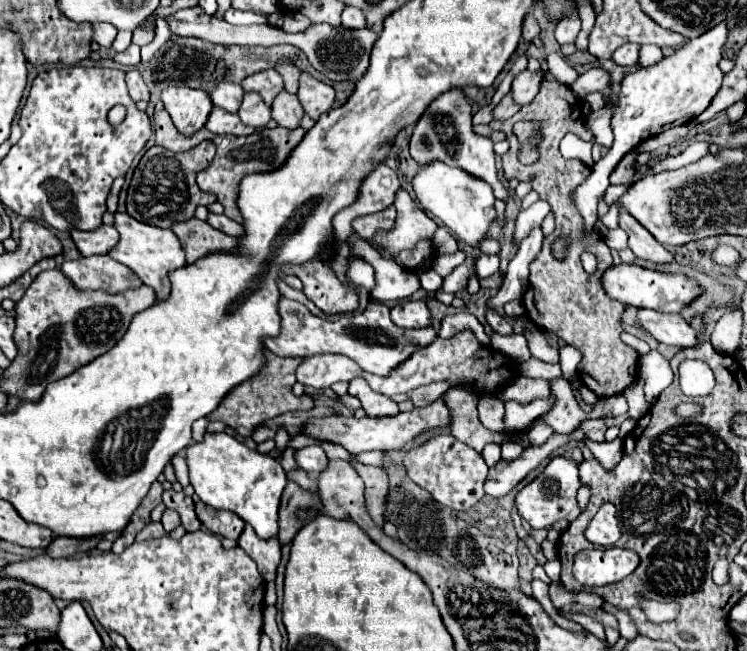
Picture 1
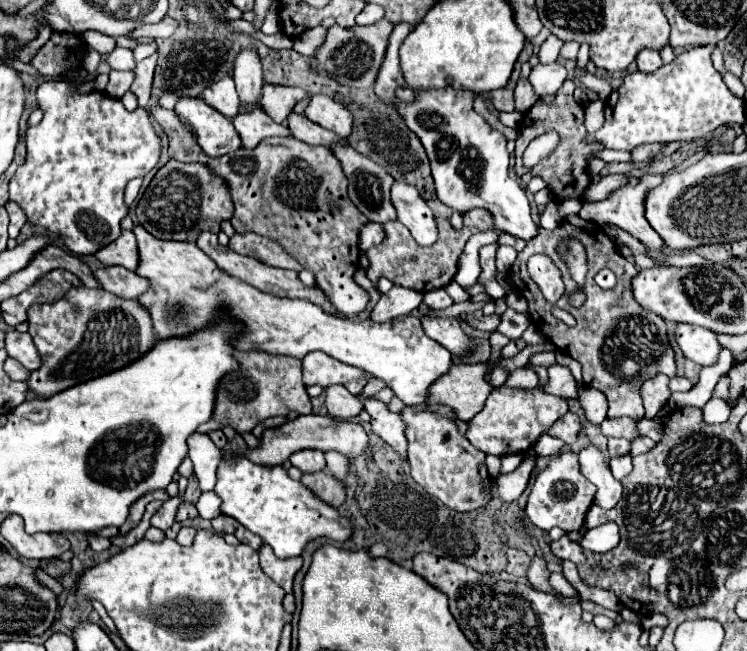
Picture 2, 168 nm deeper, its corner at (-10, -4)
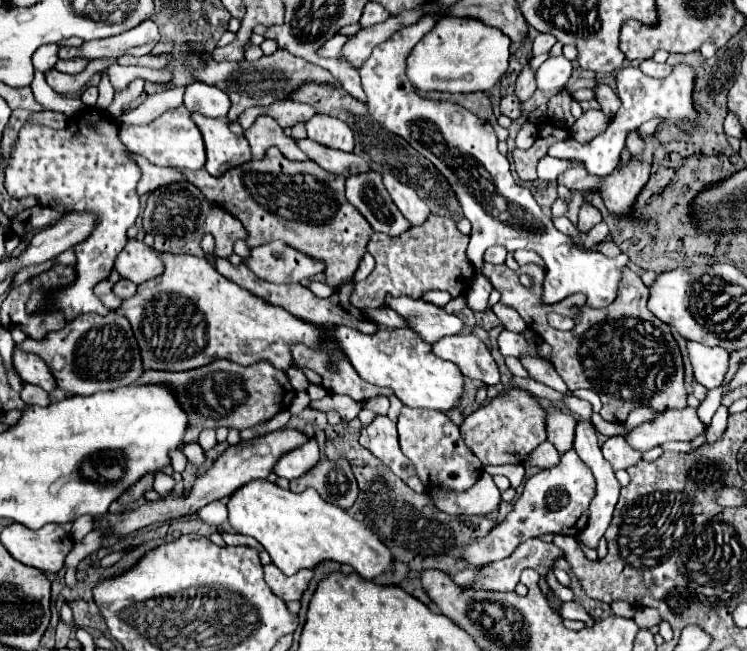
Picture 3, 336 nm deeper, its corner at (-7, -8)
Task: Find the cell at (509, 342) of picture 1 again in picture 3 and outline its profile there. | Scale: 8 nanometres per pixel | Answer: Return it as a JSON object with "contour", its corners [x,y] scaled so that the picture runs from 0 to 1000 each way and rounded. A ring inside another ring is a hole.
{"contour":[[[700,544],[700,547],[697,547],[697,559],[700,559],[700,565],[708,571],[711,581],[732,590],[735,596],[740,596],[740,599],[746,599],[746,602],[751,602],[751,605],[759,602],[756,587],[754,587],[751,578],[738,565],[738,559],[735,559],[732,553],[727,553],[727,550],[722,550],[722,547],[714,547],[714,544]]]}

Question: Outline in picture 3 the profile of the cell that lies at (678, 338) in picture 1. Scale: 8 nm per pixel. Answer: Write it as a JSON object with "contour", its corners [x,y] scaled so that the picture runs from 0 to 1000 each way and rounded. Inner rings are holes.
{"contour":[[[925,522],[920,525],[920,538],[933,587],[941,590],[946,599],[963,593],[976,562],[976,541],[963,531],[944,531]]]}

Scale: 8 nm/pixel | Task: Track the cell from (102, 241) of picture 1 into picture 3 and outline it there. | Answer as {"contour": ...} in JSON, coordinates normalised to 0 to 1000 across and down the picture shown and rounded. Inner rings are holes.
{"contour":[[[173,366],[170,378],[159,387],[154,399],[154,415],[159,418],[162,427],[189,436],[216,421],[216,399],[210,399],[210,390],[191,372]]]}

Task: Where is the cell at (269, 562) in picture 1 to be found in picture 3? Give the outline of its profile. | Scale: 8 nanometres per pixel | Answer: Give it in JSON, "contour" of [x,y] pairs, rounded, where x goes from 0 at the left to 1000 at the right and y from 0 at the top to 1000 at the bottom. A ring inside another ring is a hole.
{"contour":[[[368,866],[352,869],[355,879],[355,894],[357,900],[382,925],[387,922],[400,922],[406,906],[411,903],[411,894],[419,885],[419,876],[400,876],[392,885],[382,885]]]}

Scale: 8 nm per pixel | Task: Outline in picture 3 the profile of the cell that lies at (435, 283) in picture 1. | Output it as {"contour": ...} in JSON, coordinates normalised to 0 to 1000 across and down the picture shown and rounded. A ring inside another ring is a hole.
{"contour":[[[639,421],[625,445],[625,455],[628,455],[628,473],[631,476],[652,476],[652,461],[655,461],[655,452],[657,452],[660,439],[655,433],[652,424],[647,421]]]}

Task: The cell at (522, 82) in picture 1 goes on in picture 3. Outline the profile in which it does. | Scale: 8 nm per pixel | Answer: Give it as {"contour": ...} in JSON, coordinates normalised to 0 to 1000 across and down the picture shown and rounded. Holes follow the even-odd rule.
{"contour":[[[756,86],[732,89],[716,111],[719,135],[735,144],[746,144],[759,129],[762,117],[764,117],[764,95]]]}

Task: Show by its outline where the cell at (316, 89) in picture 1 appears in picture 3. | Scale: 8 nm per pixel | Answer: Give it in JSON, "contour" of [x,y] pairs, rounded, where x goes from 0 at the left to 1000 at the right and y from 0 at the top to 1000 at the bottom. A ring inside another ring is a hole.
{"contour":[[[422,175],[419,181],[408,187],[408,197],[411,197],[411,209],[427,221],[435,221],[451,230],[462,230],[462,233],[473,230],[473,221],[475,221],[473,203],[454,181],[446,181],[438,175]]]}

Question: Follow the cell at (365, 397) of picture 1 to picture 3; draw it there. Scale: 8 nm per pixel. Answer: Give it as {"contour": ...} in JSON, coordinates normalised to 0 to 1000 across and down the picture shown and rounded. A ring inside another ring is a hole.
{"contour":[[[502,639],[502,645],[491,657],[483,657],[481,679],[491,691],[497,691],[507,707],[513,707],[513,713],[518,713],[556,756],[569,756],[569,750],[564,750],[564,740],[553,725],[553,716],[534,688],[529,648],[523,648],[518,639]]]}

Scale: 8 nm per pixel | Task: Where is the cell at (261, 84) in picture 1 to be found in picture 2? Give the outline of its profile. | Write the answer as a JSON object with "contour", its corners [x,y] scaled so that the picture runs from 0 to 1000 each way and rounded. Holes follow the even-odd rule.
{"contour":[[[353,129],[348,163],[359,178],[364,178],[367,187],[378,187],[394,169],[396,157],[410,151],[412,151],[412,141],[407,141],[404,135],[380,135],[367,129]]]}

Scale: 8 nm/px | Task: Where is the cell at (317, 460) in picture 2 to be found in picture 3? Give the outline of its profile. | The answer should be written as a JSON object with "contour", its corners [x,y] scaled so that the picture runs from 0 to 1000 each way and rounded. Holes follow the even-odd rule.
{"contour":[[[419,673],[408,685],[382,697],[368,713],[368,728],[379,731],[384,737],[392,737],[392,734],[400,734],[400,731],[411,728],[424,710],[427,710],[427,688],[424,688],[424,676]]]}

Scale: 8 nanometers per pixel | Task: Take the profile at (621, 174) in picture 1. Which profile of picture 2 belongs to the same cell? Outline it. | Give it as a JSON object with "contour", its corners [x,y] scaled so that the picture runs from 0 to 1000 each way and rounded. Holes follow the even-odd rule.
{"contour":[[[814,267],[803,280],[790,283],[790,289],[782,292],[779,310],[801,310],[801,307],[809,307],[817,295],[822,295],[825,289],[830,289],[835,283],[841,283],[841,273],[835,267]]]}

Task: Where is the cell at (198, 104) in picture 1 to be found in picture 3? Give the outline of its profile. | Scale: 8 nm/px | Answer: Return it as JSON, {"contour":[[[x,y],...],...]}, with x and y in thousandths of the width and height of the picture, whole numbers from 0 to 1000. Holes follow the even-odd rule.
{"contour":[[[269,175],[256,178],[264,197],[269,200],[274,218],[274,237],[277,237],[274,258],[280,267],[296,270],[296,264],[301,264],[304,258],[336,246],[331,215],[325,209],[315,209],[307,200],[304,184],[280,184]]]}

